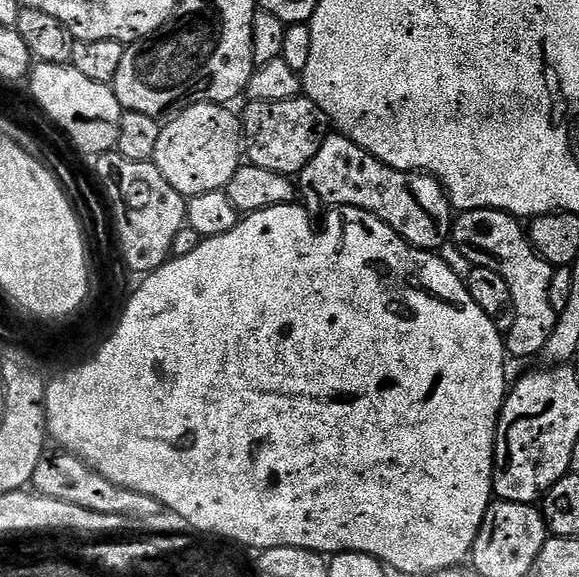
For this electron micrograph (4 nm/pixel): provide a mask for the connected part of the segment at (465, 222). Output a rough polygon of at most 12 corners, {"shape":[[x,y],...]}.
{"shape":[[465,209],[451,244],[512,292],[506,353],[543,354],[554,269],[517,218]]}

